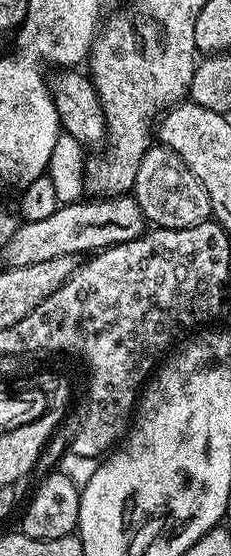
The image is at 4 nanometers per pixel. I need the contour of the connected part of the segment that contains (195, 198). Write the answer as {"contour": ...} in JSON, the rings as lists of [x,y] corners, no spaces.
{"contour":[[[152,146],[136,170],[136,182],[132,189],[134,200],[140,206],[143,217],[151,225],[160,228],[187,228],[211,219],[210,199],[202,183],[183,160],[165,146]]]}

